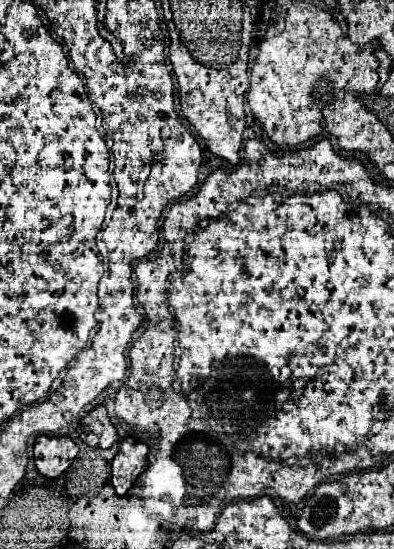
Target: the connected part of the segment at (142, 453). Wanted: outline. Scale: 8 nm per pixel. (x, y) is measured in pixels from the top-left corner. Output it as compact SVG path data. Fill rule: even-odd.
M126 438L120 444L118 454L112 462L112 484L118 496L124 496L140 472L146 468L148 446L136 438Z

